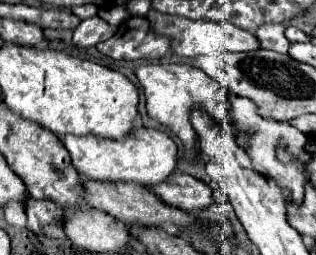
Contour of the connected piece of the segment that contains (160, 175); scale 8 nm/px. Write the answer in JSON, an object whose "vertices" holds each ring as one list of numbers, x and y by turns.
{"vertices":[[142,126,130,132,128,136,124,136,122,140,92,138,92,134,90,136,68,134,64,136,62,142,70,152,76,170,80,170,80,174,90,180,110,180,110,182,134,180,152,188,154,184,164,182,176,170,176,154,178,154,176,144,164,130,158,128]]}

